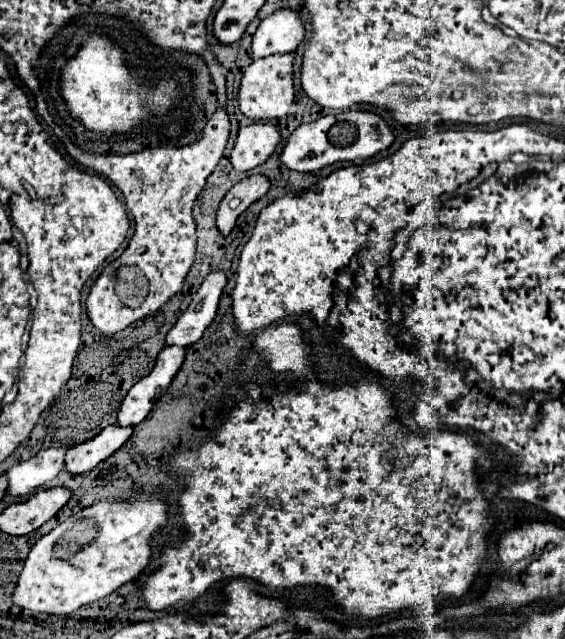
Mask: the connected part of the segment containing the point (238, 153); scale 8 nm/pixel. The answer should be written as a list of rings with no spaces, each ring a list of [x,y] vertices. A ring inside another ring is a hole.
[[[255,122],[239,130],[235,148],[231,152],[231,164],[235,170],[245,172],[263,164],[279,144],[281,134],[273,124]]]

